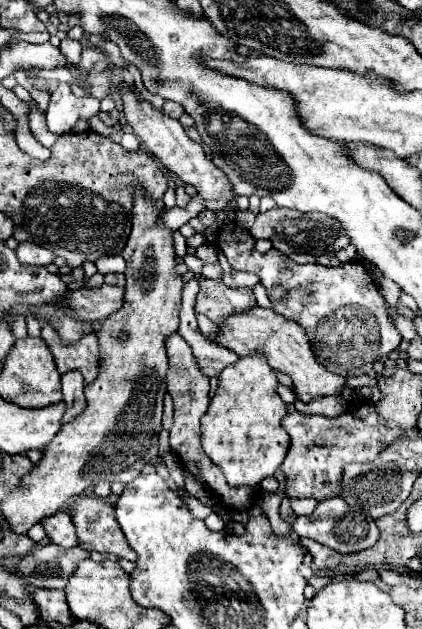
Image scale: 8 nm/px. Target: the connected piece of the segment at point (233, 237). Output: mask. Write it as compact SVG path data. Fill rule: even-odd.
M226 224L220 228L220 248L222 248L224 256L228 258L230 266L232 268L236 266L238 270L244 270L244 272L248 270L260 278L270 300L274 302L274 310L278 314L286 316L288 320L296 320L300 326L304 326L316 358L320 362L336 360L336 366L328 366L330 372L336 372L344 378L374 374L374 368L372 368L374 362L386 360L388 354L398 348L402 338L400 338L394 322L388 316L386 300L382 298L372 276L368 274L368 270L362 264L348 262L338 268L328 268L322 264L304 264L302 266L302 264L296 264L294 260L290 260L288 256L280 254L278 250L270 250L268 254L258 254L258 252L254 252L252 246L254 246L254 236L250 236L250 232L246 228L238 228L238 224ZM312 308L340 308L340 312L314 312Z

